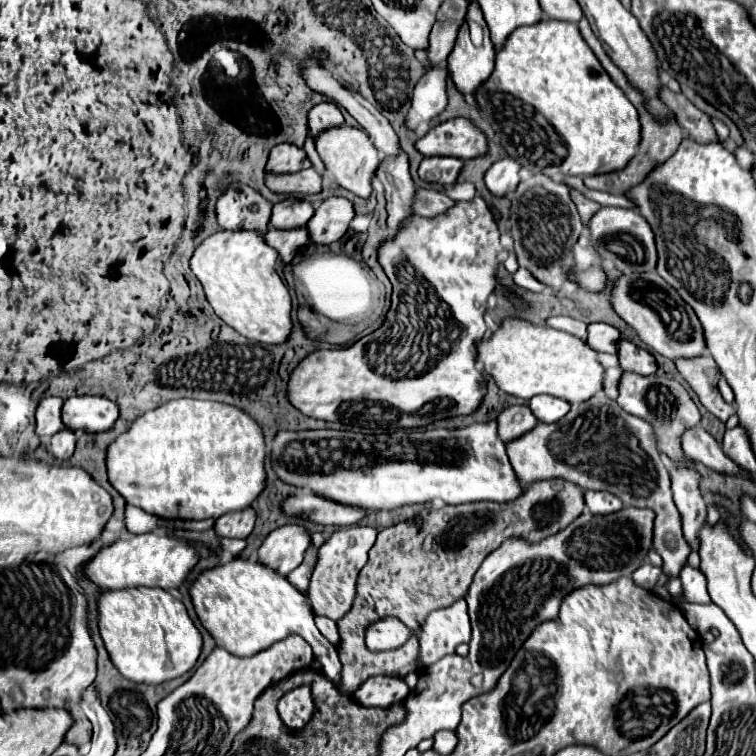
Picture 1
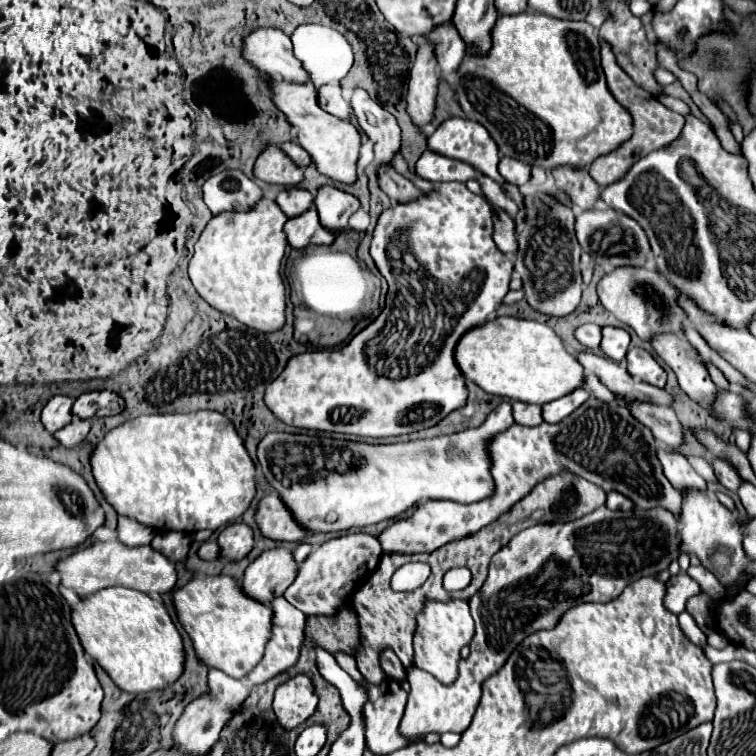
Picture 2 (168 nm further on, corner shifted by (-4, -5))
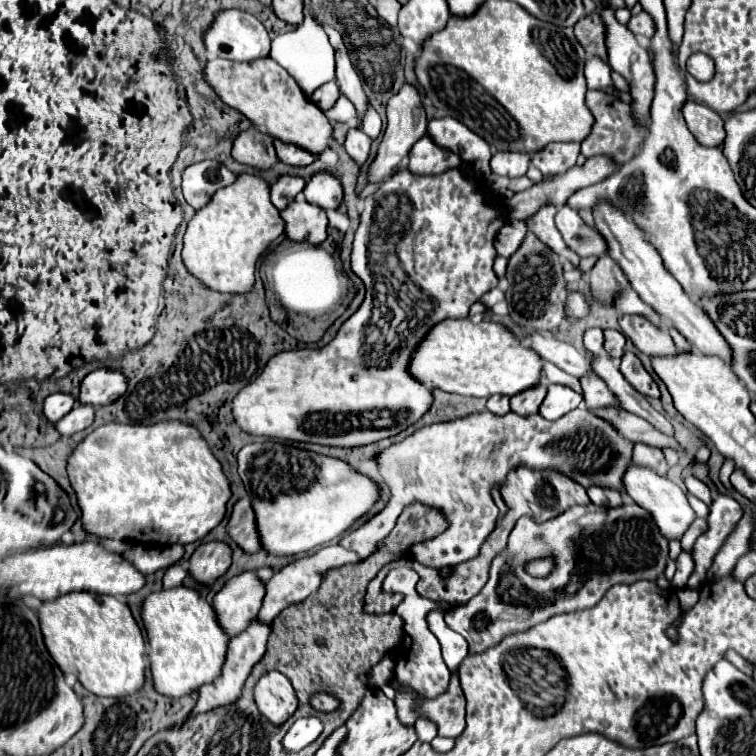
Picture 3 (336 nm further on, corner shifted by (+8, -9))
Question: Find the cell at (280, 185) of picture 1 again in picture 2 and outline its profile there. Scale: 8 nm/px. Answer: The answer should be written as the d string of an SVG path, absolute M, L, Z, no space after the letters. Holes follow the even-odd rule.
M268 146L256 160L254 176L268 182L278 184L286 188L294 188L304 180L304 172L288 160L288 156L278 146Z

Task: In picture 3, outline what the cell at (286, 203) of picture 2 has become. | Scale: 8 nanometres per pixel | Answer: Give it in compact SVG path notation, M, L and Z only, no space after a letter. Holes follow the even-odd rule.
M280 176L274 184L272 184L272 204L276 204L278 210L284 210L302 190L304 190L304 184L306 180L300 178L300 176Z

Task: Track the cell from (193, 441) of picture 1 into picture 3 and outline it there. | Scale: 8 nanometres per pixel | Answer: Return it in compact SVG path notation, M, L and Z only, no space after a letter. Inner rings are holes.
M110 422L104 424L100 428L96 428L94 432L90 432L72 452L72 456L68 458L66 464L66 472L70 478L70 484L78 496L78 506L82 510L82 526L88 534L94 534L98 538L114 538L114 540L130 540L130 542L156 542L156 544L190 544L190 542L198 542L202 540L212 528L216 528L224 514L226 514L226 502L230 500L230 484L222 472L220 462L216 460L216 456L210 452L206 440L200 436L200 432L194 426L182 424L182 422L160 422L160 424L152 424L152 426L144 426L144 424L118 424L118 422Z

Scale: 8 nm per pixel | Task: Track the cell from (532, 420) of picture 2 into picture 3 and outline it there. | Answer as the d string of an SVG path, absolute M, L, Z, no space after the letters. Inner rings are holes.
M538 384L536 388L528 388L528 392L520 392L510 398L512 412L516 412L520 416L528 416L532 412L538 412L544 396L546 396L546 384Z

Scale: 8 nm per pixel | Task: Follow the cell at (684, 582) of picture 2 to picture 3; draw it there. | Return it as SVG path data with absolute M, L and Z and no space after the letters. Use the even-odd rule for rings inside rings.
M720 494L714 498L708 514L708 530L696 540L692 548L696 570L688 580L688 588L700 588L706 582L706 570L710 568L716 552L724 546L724 540L728 540L742 516L742 506L732 500L732 496Z

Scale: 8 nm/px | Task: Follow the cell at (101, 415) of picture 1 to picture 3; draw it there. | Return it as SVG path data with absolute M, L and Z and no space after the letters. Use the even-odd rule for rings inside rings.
M98 368L90 372L80 386L78 400L92 406L106 406L126 392L126 376L114 368Z

